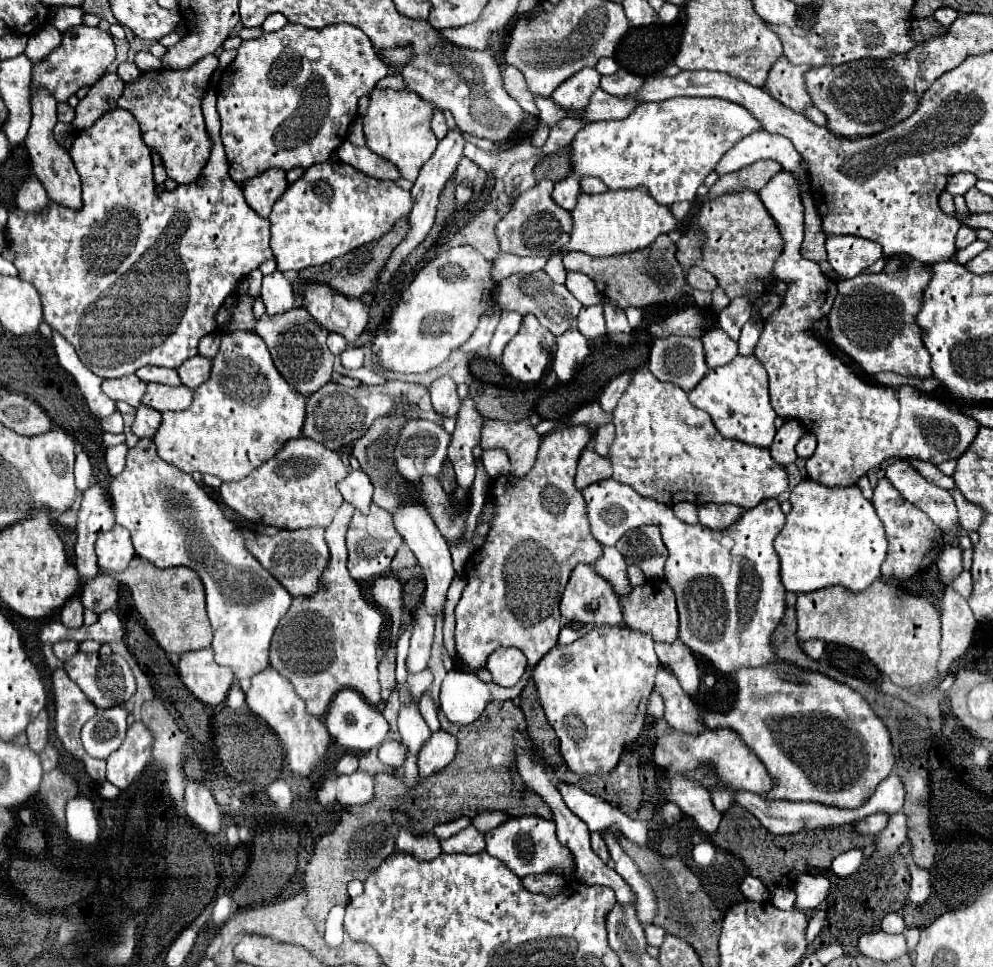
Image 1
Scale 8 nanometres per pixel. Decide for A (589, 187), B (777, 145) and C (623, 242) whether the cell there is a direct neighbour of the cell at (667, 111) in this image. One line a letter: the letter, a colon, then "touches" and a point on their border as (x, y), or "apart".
A: touches (598, 178)
B: touches (734, 145)
C: touches (644, 188)

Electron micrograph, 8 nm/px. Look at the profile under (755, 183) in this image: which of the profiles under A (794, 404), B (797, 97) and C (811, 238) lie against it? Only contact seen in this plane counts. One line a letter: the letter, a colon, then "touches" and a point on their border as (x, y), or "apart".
A: touches (769, 179)
B: apart
C: apart

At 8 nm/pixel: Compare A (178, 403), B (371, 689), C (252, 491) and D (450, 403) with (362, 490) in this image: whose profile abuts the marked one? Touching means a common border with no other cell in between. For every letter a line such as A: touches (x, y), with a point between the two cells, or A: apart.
A: apart
B: touches (350, 503)
C: touches (338, 489)
D: apart

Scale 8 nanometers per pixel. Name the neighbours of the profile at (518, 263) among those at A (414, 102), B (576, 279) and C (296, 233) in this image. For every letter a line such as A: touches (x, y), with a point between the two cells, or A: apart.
A: apart
B: apart
C: apart

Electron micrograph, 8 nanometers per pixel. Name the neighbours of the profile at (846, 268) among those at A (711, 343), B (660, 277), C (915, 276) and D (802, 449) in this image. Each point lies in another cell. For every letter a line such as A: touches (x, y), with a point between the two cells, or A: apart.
A: apart
B: apart
C: touches (851, 278)
D: apart

